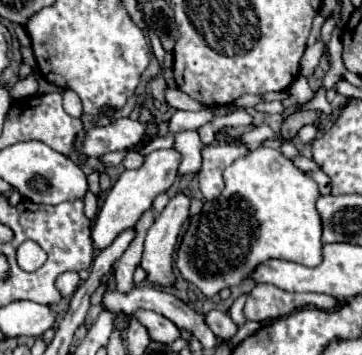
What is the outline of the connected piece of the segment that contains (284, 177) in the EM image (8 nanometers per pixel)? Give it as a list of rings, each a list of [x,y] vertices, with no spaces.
[[[260,146],[260,148],[252,150],[248,156],[242,156],[242,158],[238,158],[238,160],[234,160],[232,166],[226,168],[226,172],[224,172],[224,184],[226,184],[226,188],[222,190],[220,200],[216,198],[214,202],[206,202],[204,208],[202,208],[202,212],[200,212],[198,216],[192,216],[192,218],[190,218],[190,226],[188,226],[188,230],[186,230],[186,234],[184,234],[184,240],[182,240],[182,244],[180,244],[178,252],[176,252],[176,268],[180,270],[180,274],[182,274],[190,284],[198,286],[206,296],[214,296],[214,294],[218,294],[222,288],[232,288],[232,286],[240,284],[242,280],[246,280],[248,274],[252,272],[252,268],[258,266],[260,262],[268,260],[268,258],[282,258],[282,260],[298,262],[298,264],[302,264],[302,266],[318,266],[318,264],[322,262],[322,240],[320,240],[320,238],[322,238],[322,218],[318,216],[318,210],[314,208],[316,200],[320,198],[318,184],[316,184],[306,172],[302,172],[300,168],[296,168],[294,162],[292,162],[290,158],[286,158],[280,150]]]

